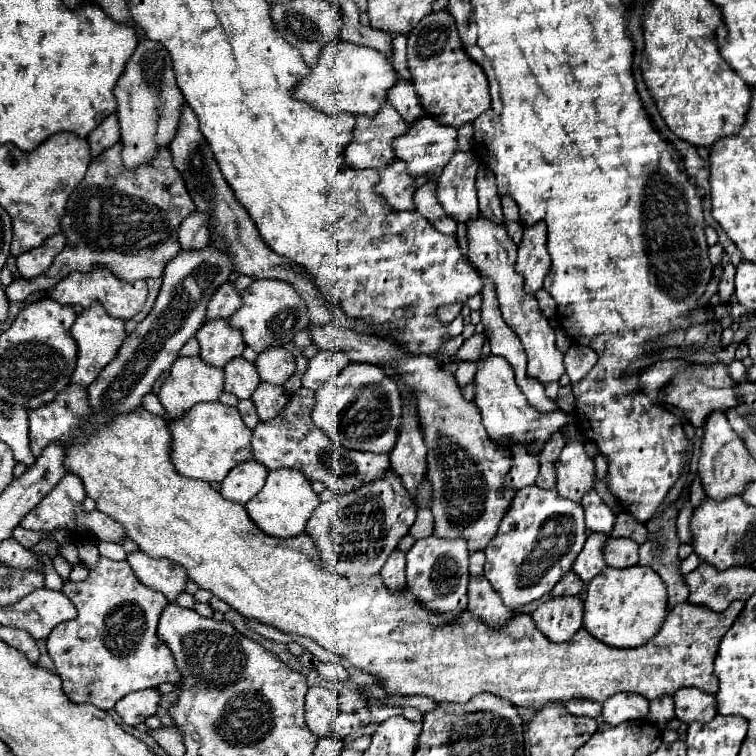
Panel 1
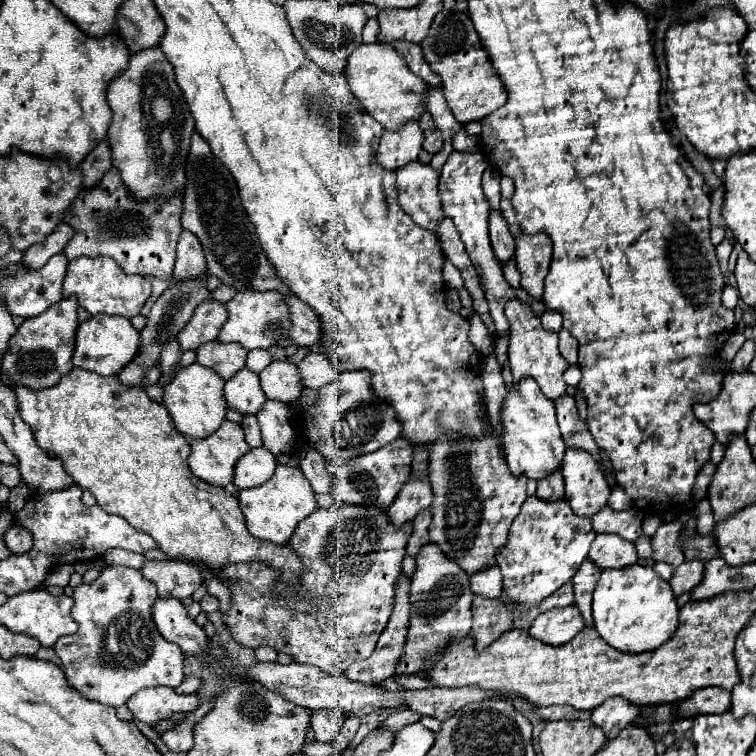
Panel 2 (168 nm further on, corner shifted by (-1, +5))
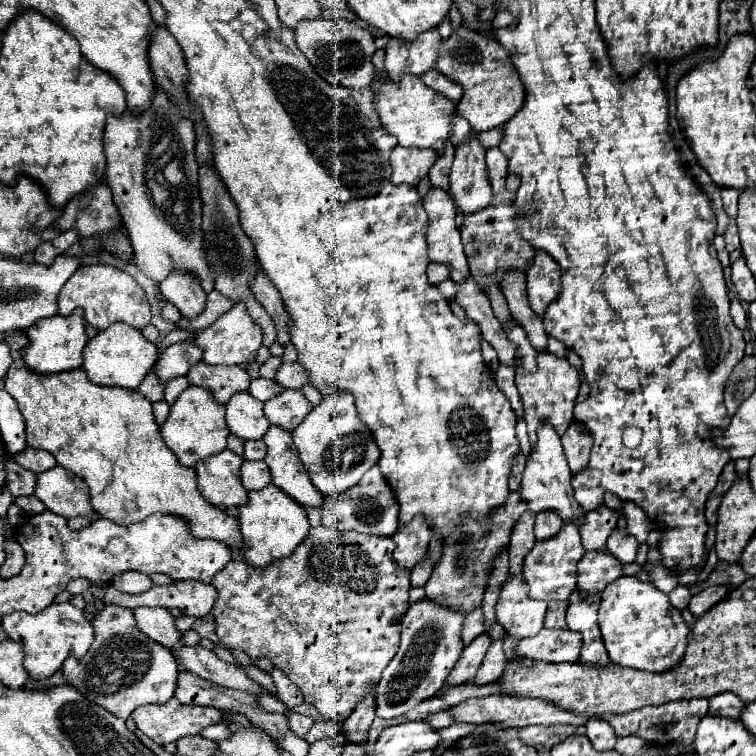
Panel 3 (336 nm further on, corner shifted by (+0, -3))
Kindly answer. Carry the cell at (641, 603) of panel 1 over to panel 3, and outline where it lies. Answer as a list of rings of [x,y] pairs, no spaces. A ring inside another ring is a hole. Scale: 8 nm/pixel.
[[[627,575],[603,589],[599,629],[611,663],[655,673],[673,669],[681,661],[689,635],[689,627],[683,621],[681,611],[669,603],[667,593],[659,591],[651,583]]]

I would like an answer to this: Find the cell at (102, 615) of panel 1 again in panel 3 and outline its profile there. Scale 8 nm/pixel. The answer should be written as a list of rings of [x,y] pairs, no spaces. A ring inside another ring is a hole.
[[[105,605],[105,609],[93,617],[95,641],[85,653],[83,661],[69,657],[63,663],[65,681],[75,687],[83,697],[99,703],[103,709],[111,711],[115,717],[127,719],[139,705],[165,703],[175,693],[175,681],[179,675],[177,661],[171,649],[151,641],[135,625],[133,609],[123,609],[121,605]]]

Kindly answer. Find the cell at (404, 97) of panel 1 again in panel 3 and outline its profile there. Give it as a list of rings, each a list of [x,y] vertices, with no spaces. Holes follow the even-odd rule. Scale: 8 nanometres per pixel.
[[[447,143],[447,149],[443,151],[443,155],[437,157],[437,161],[435,161],[435,165],[431,167],[431,173],[429,173],[431,185],[447,189],[449,171],[451,171],[451,163],[453,163],[453,151],[455,151],[455,147],[451,143]]]

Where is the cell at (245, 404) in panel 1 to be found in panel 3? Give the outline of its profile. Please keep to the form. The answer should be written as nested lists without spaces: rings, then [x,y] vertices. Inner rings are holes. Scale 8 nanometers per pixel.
[[[261,439],[259,441],[245,441],[245,453],[243,453],[243,457],[257,461],[257,459],[265,457],[265,451],[267,451],[267,447],[265,447],[265,443]]]

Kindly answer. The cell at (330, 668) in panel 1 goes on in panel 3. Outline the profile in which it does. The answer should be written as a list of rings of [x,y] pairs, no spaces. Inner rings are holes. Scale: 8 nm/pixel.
[[[371,687],[371,693],[359,701],[359,705],[353,709],[353,713],[345,719],[343,735],[345,741],[351,743],[363,743],[367,739],[367,729],[371,727],[375,719],[375,687]]]

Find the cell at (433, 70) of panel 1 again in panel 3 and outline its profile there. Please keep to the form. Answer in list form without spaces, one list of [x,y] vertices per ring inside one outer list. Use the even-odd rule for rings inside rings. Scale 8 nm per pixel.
[[[461,25],[439,43],[437,53],[439,57],[435,61],[435,69],[463,87],[463,97],[457,103],[455,113],[467,119],[475,133],[501,127],[523,105],[523,83],[519,81],[515,69],[511,69],[513,65],[507,51],[491,35]]]

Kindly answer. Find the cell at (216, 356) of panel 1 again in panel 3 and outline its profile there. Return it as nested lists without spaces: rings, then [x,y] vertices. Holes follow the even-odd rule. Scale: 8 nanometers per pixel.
[[[199,361],[187,373],[191,385],[207,387],[219,403],[227,403],[233,393],[249,389],[249,375],[239,365],[207,365]]]

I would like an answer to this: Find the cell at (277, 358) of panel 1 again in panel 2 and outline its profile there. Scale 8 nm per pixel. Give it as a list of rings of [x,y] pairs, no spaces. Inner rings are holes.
[[[272,361],[260,373],[260,387],[262,387],[266,399],[280,401],[286,405],[296,403],[304,389],[296,365],[288,363],[288,361]]]

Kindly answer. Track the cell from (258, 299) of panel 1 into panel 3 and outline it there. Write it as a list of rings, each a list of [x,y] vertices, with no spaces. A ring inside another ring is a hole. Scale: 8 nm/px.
[[[237,303],[231,311],[221,315],[211,327],[201,331],[195,339],[199,347],[203,347],[203,361],[211,365],[243,365],[249,361],[255,361],[257,351],[263,347],[263,331],[255,321],[249,317],[243,303]]]

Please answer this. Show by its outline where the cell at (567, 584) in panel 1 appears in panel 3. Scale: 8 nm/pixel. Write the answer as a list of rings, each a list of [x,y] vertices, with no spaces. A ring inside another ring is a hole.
[[[555,601],[549,603],[547,615],[545,615],[545,627],[565,627],[565,611],[567,611],[567,601]]]

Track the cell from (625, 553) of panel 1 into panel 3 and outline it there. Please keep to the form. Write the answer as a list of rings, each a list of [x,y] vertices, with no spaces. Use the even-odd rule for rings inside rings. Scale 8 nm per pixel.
[[[605,549],[587,551],[577,565],[577,589],[583,595],[603,591],[605,585],[623,575],[623,563]]]

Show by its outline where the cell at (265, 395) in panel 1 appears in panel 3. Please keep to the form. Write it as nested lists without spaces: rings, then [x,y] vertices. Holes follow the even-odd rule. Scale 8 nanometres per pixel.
[[[271,425],[263,441],[267,445],[265,463],[271,469],[273,483],[303,507],[319,507],[323,503],[323,495],[315,485],[311,485],[309,473],[299,461],[291,433],[279,425]]]

